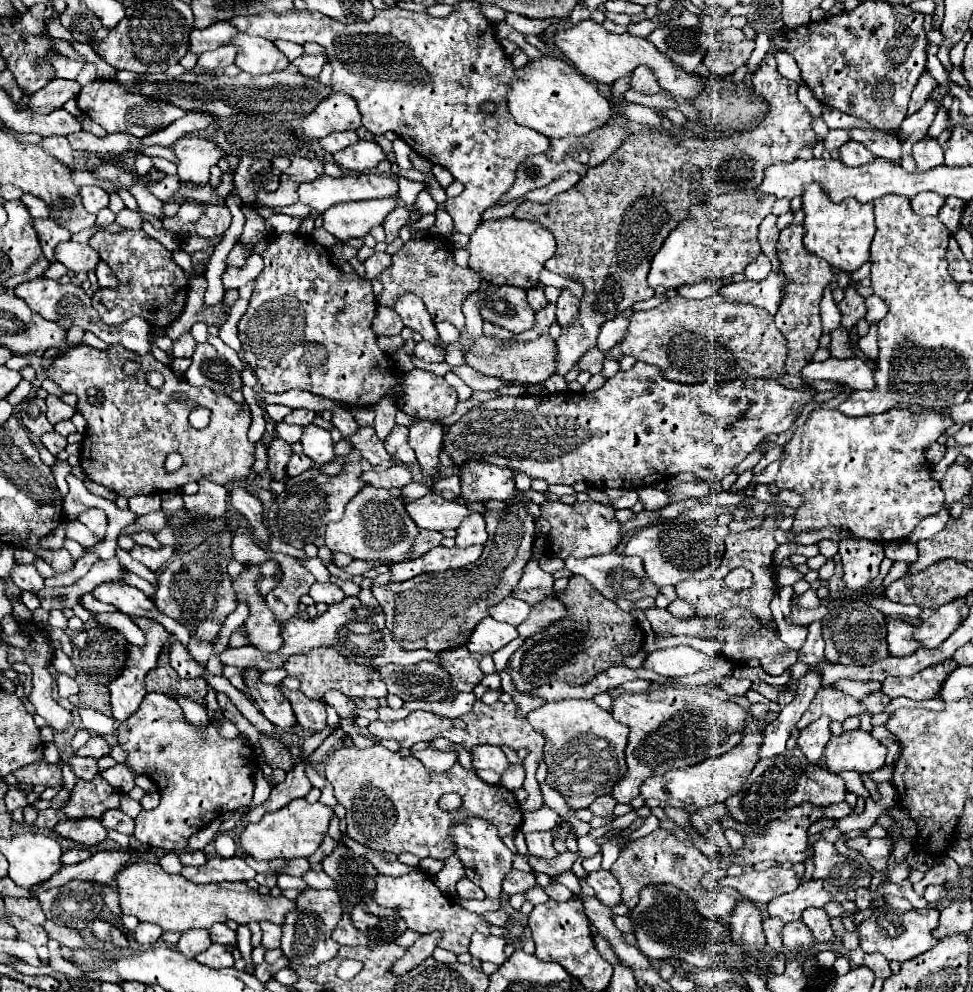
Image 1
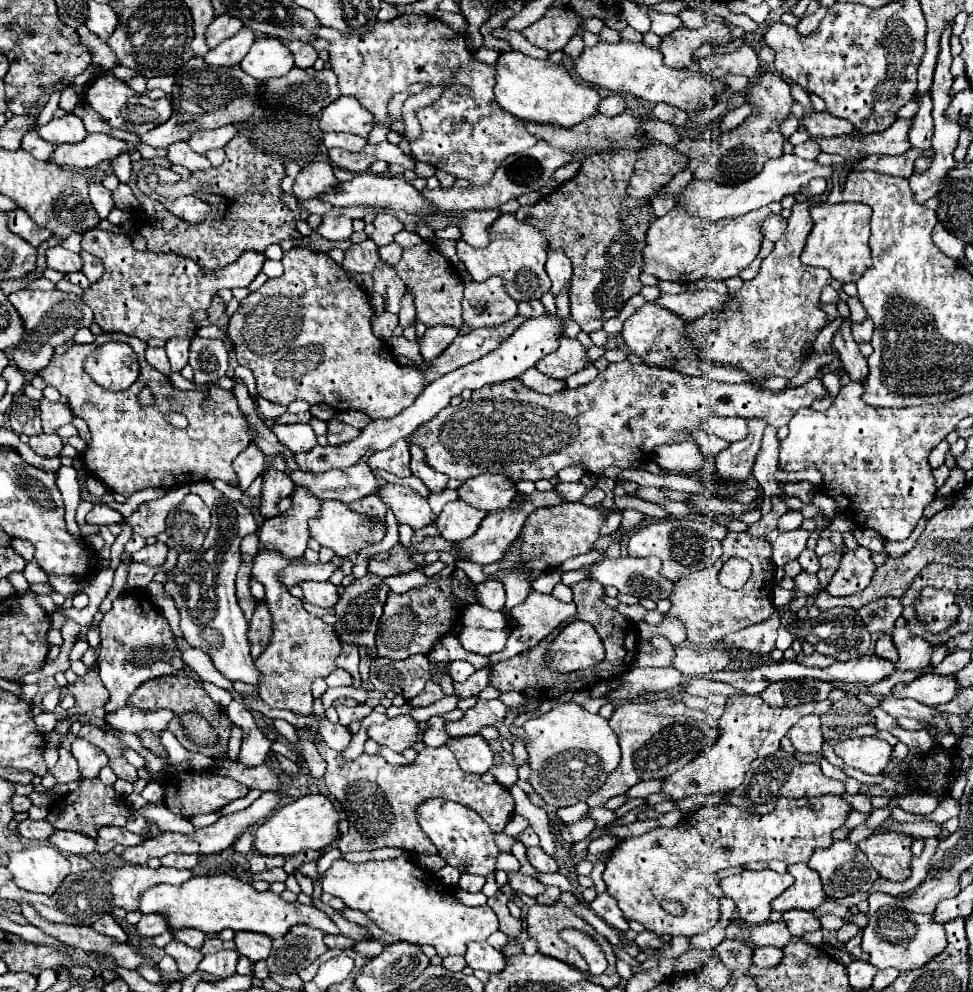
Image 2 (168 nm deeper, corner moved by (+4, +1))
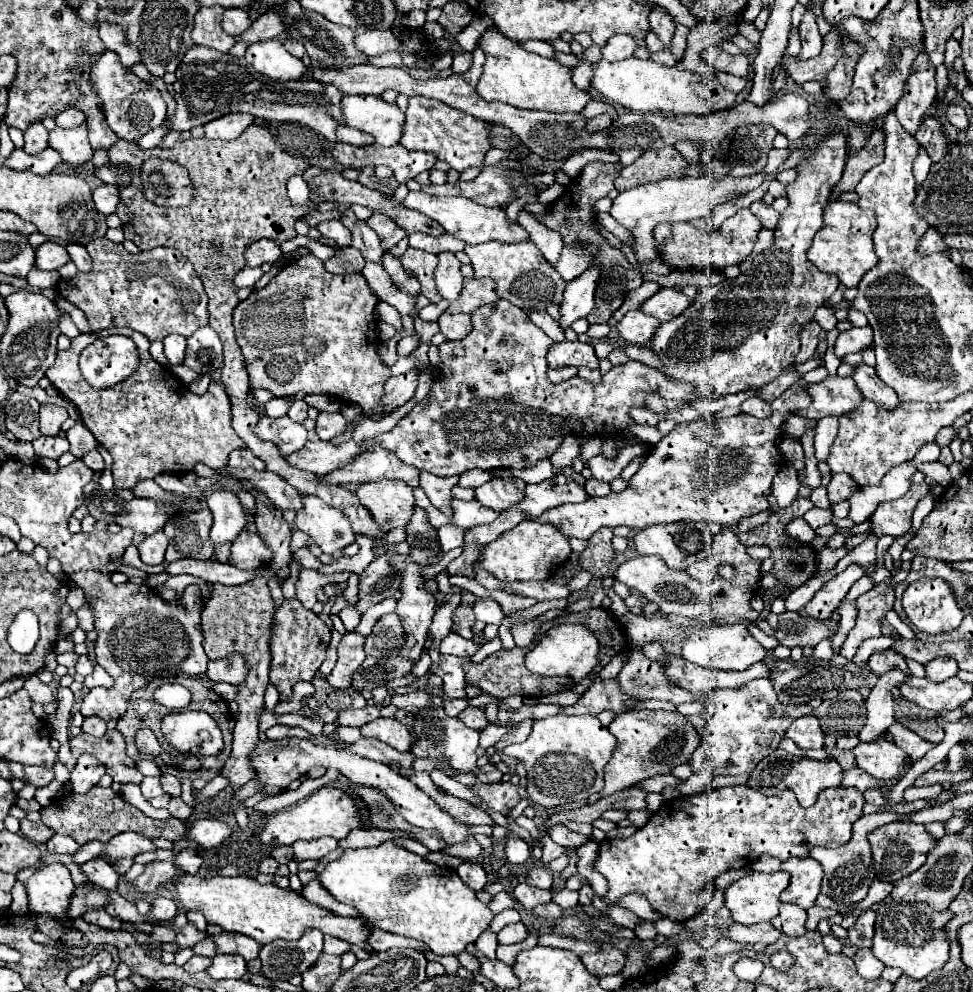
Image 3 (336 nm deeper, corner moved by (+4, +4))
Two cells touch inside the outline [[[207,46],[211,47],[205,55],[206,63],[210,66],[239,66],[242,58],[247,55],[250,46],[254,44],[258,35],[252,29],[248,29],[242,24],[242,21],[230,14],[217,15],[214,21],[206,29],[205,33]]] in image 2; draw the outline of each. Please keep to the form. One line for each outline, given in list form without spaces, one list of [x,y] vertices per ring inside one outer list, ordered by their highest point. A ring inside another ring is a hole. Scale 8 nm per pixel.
[[[230,14],[217,15],[214,21],[206,29],[205,37],[207,46],[213,48],[223,43],[225,39],[234,37],[236,33],[245,27],[242,21],[237,17],[233,17]]]
[[[242,27],[242,30],[234,37],[225,39],[217,47],[210,48],[210,51],[205,55],[206,63],[210,66],[239,66],[257,37],[257,33],[252,29]]]

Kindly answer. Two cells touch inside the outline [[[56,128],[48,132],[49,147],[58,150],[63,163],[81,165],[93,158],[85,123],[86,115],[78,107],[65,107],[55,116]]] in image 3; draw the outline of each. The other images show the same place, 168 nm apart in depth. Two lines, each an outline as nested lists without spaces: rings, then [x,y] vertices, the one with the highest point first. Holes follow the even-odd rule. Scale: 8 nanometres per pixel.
[[[65,107],[60,114],[55,116],[56,125],[62,128],[75,128],[85,124],[86,115],[78,107]]]
[[[86,123],[75,128],[56,126],[48,135],[49,147],[60,152],[63,163],[81,165],[93,158],[94,151],[88,139]]]

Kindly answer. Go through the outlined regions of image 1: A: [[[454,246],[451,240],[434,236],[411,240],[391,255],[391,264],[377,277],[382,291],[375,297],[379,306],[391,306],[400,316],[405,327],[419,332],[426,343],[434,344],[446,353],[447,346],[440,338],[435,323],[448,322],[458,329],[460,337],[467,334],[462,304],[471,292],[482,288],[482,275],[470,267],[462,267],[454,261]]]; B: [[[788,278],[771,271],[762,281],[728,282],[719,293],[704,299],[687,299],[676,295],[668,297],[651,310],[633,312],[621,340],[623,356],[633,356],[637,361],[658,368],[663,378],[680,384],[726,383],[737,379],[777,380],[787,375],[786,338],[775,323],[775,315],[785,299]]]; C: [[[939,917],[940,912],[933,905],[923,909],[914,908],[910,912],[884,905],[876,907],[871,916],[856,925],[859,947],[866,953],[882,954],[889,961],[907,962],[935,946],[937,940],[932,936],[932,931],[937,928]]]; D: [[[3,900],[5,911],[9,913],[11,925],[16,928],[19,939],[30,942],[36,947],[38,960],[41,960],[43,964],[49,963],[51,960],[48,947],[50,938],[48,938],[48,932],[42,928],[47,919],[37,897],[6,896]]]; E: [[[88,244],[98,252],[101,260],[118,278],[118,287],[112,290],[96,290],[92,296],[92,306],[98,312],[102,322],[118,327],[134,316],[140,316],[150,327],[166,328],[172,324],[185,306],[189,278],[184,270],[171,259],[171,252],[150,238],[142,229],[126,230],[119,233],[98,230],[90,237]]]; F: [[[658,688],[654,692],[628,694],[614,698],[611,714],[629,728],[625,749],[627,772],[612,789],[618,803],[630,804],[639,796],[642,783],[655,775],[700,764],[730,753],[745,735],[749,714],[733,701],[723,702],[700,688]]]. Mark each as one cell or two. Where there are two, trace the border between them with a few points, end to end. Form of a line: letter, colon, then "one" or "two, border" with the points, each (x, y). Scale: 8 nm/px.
A: two, border (393, 307), (396, 301), (406, 292), (414, 293), (424, 304), (434, 323)
B: two, border (719, 293), (728, 299), (753, 303), (774, 315)
C: one
D: two, border (9, 915), (18, 915), (31, 923), (41, 925)
E: one
F: one

